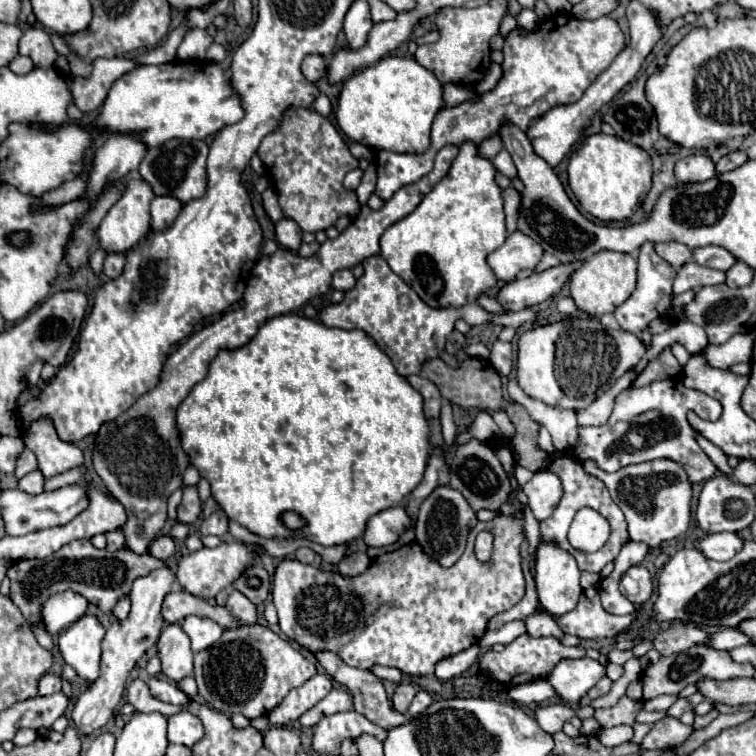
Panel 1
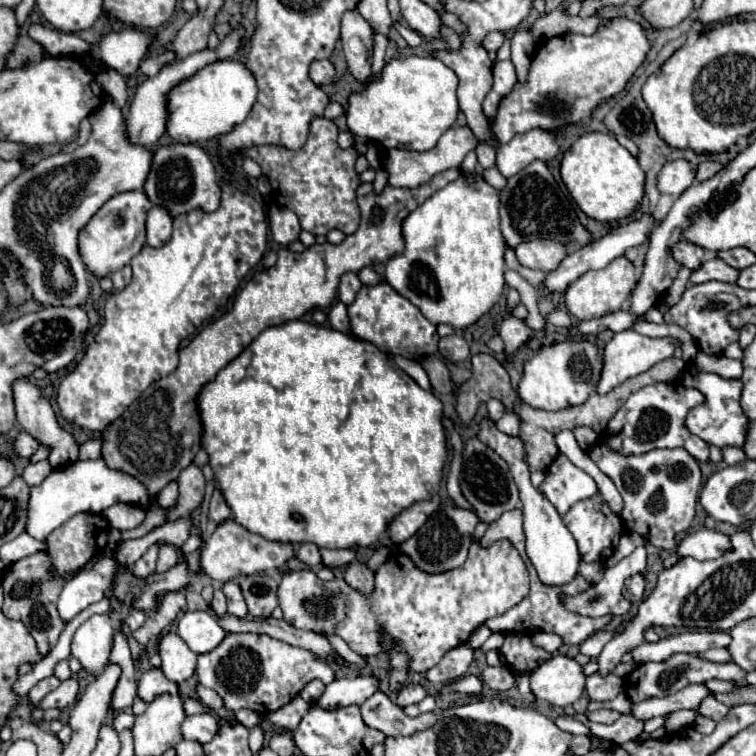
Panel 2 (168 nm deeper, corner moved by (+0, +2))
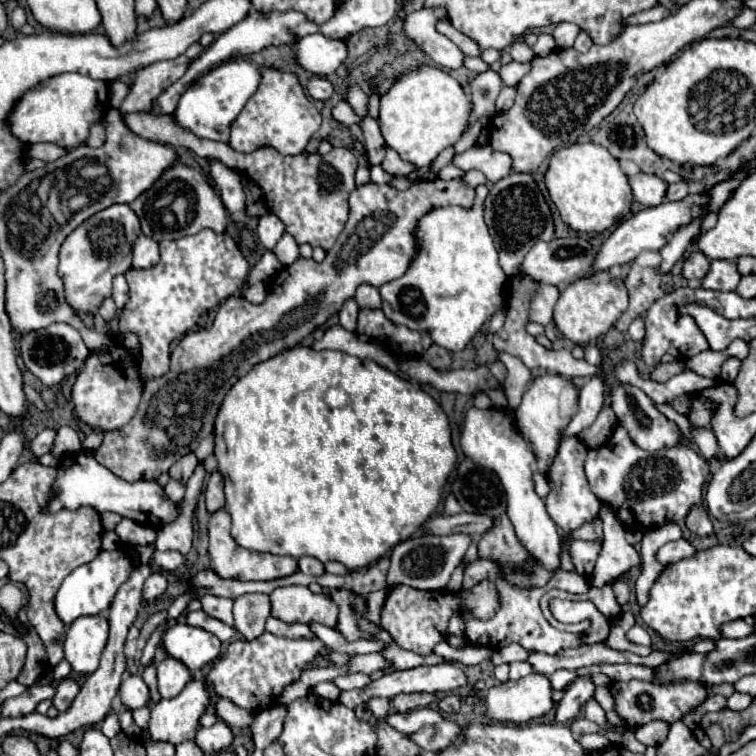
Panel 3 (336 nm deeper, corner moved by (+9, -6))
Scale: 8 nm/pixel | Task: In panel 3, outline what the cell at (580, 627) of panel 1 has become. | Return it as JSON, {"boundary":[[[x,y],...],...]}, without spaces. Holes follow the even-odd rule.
{"boundary":[[[478,559],[474,563],[470,563],[464,571],[464,581],[462,581],[462,591],[468,591],[472,587],[476,587],[478,583],[482,581],[490,581],[494,585],[494,591],[498,595],[498,611],[490,617],[490,619],[476,619],[468,609],[464,611],[464,623],[466,623],[466,637],[470,639],[472,645],[480,645],[480,647],[488,647],[488,649],[502,649],[510,643],[518,643],[522,645],[526,651],[534,653],[548,653],[548,655],[554,655],[562,649],[572,649],[572,647],[578,647],[582,645],[582,637],[576,635],[576,633],[564,633],[564,631],[558,631],[554,629],[542,615],[542,609],[540,609],[540,597],[544,593],[548,593],[550,589],[564,589],[564,591],[588,591],[590,585],[584,577],[580,577],[578,573],[574,571],[558,571],[552,581],[542,587],[542,589],[514,589],[512,585],[506,585],[506,581],[502,581],[498,577],[498,565],[494,565],[492,561],[486,561],[486,559]]]}

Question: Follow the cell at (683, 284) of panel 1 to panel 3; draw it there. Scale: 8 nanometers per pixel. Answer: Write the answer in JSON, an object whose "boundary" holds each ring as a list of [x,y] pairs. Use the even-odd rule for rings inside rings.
{"boundary":[[[710,261],[710,273],[704,277],[702,287],[714,291],[734,291],[742,275],[736,261]]]}

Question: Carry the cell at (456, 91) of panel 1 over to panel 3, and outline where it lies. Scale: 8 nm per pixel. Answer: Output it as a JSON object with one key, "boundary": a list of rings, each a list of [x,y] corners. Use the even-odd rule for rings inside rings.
{"boundary":[[[453,146],[446,148],[432,162],[431,170],[434,172],[440,171],[440,169],[444,168],[446,165],[448,165],[451,162],[453,155],[454,155]]]}

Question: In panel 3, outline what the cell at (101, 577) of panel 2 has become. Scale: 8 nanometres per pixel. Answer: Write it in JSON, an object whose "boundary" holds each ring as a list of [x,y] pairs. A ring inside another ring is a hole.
{"boundary":[[[124,545],[114,549],[114,551],[100,551],[100,555],[74,569],[60,585],[58,593],[56,593],[56,613],[60,615],[60,619],[70,625],[74,619],[78,619],[80,615],[98,615],[104,609],[110,607],[118,587],[130,577],[132,573],[132,547]]]}

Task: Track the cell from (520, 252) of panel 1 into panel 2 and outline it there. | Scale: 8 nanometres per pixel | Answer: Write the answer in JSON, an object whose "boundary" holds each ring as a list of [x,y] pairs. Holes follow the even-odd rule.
{"boundary":[[[535,239],[535,241],[519,243],[515,247],[515,255],[523,267],[541,269],[541,271],[549,273],[563,261],[563,257],[569,253],[569,249],[573,249],[573,247],[565,247],[565,245],[553,243],[553,241]]]}

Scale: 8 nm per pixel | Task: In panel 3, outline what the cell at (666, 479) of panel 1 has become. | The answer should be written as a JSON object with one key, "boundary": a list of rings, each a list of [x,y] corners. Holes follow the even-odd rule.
{"boundary":[[[618,425],[606,445],[588,451],[586,479],[592,493],[616,511],[624,527],[650,531],[670,521],[682,521],[688,515],[692,505],[702,499],[702,485],[708,477],[708,467],[710,459],[700,457],[684,439],[674,447],[650,453],[640,449],[628,431]]]}

